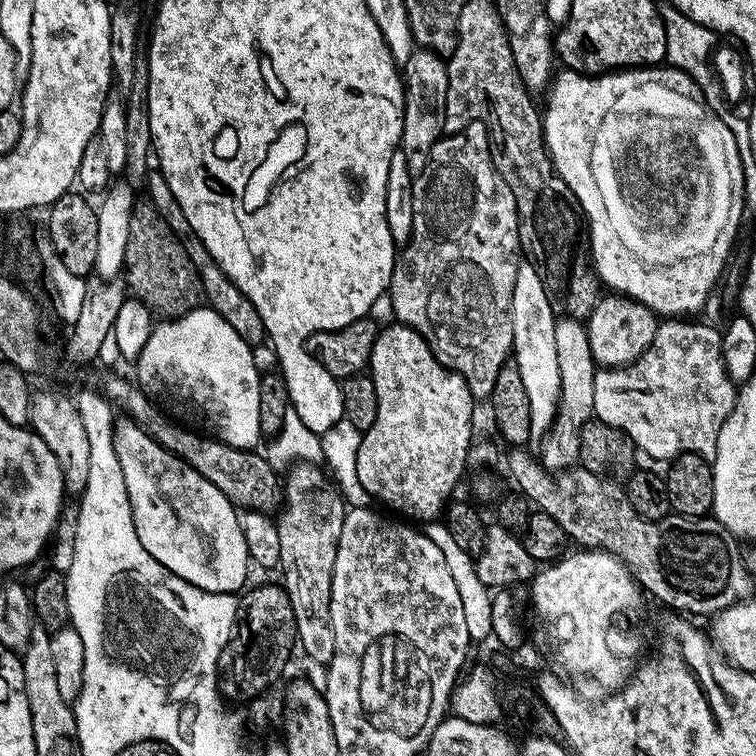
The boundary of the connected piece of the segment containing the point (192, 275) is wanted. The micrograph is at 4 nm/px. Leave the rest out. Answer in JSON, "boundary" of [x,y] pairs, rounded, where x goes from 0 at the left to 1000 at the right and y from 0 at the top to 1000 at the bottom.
{"boundary":[[[200,267],[189,269],[176,274],[172,288],[172,315],[167,320],[164,337],[168,380],[173,390],[187,397],[208,419],[245,418],[266,401],[265,369],[246,336],[243,317],[229,307],[222,287]]]}

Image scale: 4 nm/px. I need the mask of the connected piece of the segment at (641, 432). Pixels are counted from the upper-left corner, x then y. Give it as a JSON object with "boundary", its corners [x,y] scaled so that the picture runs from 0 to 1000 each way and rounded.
{"boundary":[[[884,421],[869,427],[865,452],[839,480],[828,481],[824,487],[795,485],[786,500],[787,554],[827,571],[851,602],[853,598],[880,611],[910,599],[933,606],[946,603],[950,569],[955,569],[955,558],[960,558],[966,542],[971,542],[976,517],[958,483],[954,435],[914,426],[910,421]]]}

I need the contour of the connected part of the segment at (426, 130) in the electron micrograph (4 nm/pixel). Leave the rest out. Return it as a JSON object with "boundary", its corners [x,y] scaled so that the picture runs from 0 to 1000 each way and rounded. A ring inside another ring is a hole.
{"boundary":[[[553,63],[532,87],[532,103],[536,108],[536,122],[533,172],[528,197],[537,209],[540,228],[546,237],[550,237],[563,222],[569,198],[587,175],[590,126],[594,114],[591,83],[577,70]]]}

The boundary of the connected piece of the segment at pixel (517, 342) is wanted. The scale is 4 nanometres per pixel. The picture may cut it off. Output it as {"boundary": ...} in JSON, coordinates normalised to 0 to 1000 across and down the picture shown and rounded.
{"boundary":[[[689,347],[680,368],[677,390],[677,464],[685,495],[690,495],[690,505],[696,511],[696,522],[701,526],[701,574],[709,585],[718,583],[729,569],[741,530],[738,463],[733,458],[737,422],[730,396],[722,389],[722,378],[717,378],[717,368],[712,368],[712,357],[702,347]]]}

